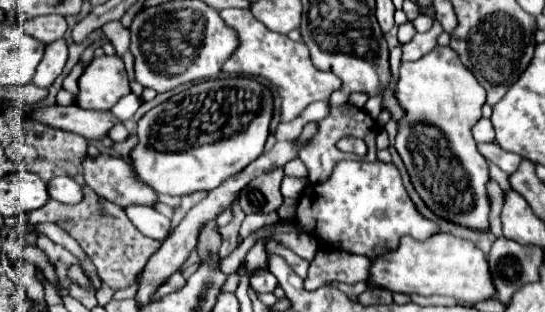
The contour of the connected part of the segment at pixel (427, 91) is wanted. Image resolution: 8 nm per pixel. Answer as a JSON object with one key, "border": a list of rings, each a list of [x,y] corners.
{"border":[[[433,48],[429,54],[415,62],[401,62],[401,74],[397,84],[397,100],[399,106],[405,110],[403,120],[397,124],[395,148],[403,158],[403,164],[409,172],[411,184],[439,218],[459,224],[469,230],[489,232],[489,210],[491,202],[487,196],[487,182],[489,182],[489,164],[479,154],[475,140],[471,136],[471,128],[481,118],[481,106],[485,104],[485,90],[477,82],[477,78],[461,64],[459,56],[449,48]]]}

